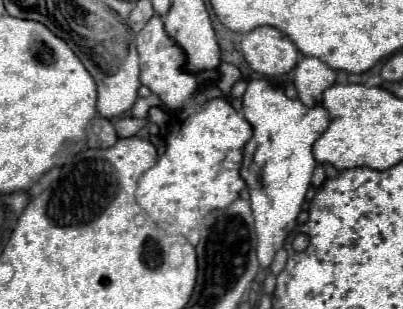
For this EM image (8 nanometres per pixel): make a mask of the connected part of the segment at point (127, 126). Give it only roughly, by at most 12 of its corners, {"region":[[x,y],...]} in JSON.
{"region":[[118,118],[116,132],[134,136],[148,124],[146,118]]}

